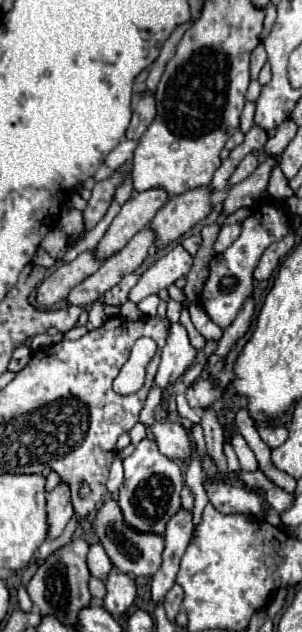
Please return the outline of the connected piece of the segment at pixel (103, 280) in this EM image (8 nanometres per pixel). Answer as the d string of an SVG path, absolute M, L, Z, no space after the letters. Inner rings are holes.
M152 228L140 230L120 252L106 258L92 276L72 288L72 292L68 294L68 302L76 306L90 306L100 300L106 290L110 290L122 280L122 276L134 272L146 260L148 248L154 242L156 236Z

